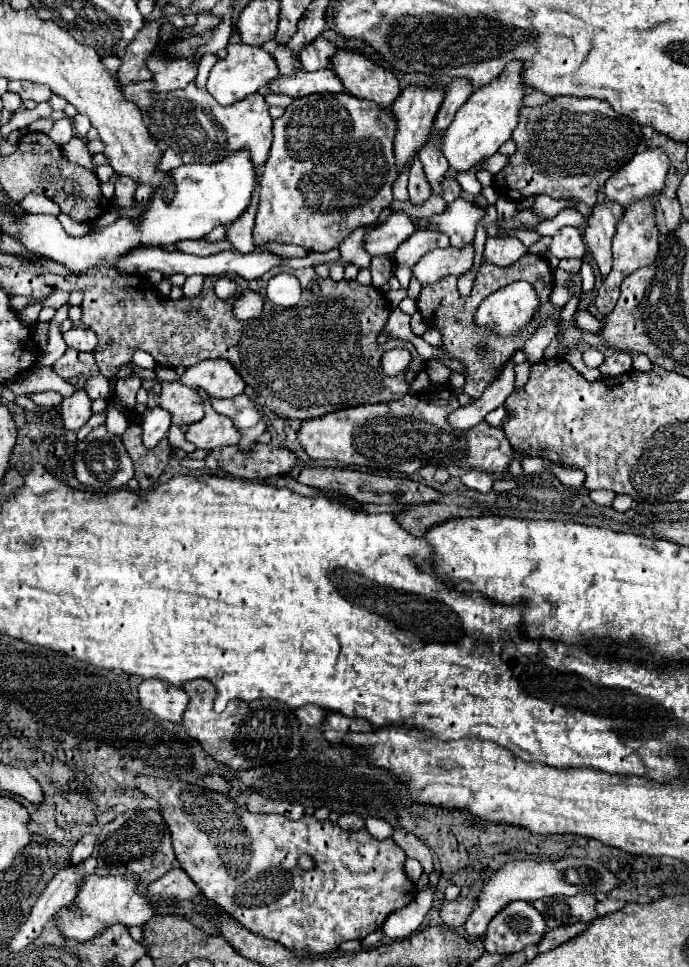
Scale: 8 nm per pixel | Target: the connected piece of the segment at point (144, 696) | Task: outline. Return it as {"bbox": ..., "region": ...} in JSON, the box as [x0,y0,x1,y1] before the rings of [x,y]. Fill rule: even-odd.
{"bbox":[138,679,188,723],"region":[[[144,679],[138,687],[140,703],[156,717],[180,723],[188,707],[188,693],[180,687],[172,687],[162,679]]]}

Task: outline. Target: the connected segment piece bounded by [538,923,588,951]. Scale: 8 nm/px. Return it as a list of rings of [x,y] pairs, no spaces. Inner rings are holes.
[[[574,923],[574,925],[566,925],[566,927],[558,927],[558,929],[550,929],[550,931],[542,937],[538,949],[540,949],[540,951],[550,951],[550,949],[554,949],[554,947],[558,947],[558,945],[562,945],[562,943],[574,939],[576,935],[584,933],[586,927],[588,927],[586,923]]]

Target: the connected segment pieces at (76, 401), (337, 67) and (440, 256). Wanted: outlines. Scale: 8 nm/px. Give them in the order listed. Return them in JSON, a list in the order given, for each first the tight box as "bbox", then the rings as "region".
[{"bbox":[60,391,92,433],"region":[[[76,391],[72,397],[66,397],[60,405],[60,415],[62,415],[62,423],[66,431],[74,431],[78,433],[80,427],[90,419],[92,411],[90,411],[90,397],[86,395],[86,391]]]},{"bbox":[332,51,400,109],"region":[[[338,51],[332,59],[332,69],[348,93],[358,99],[374,101],[376,105],[382,105],[382,109],[390,107],[400,95],[398,79],[360,53]]]},{"bbox":[412,245,474,285],"region":[[[468,245],[464,249],[454,249],[454,247],[446,247],[446,249],[434,249],[428,255],[424,255],[414,267],[412,267],[412,275],[422,283],[422,285],[430,285],[436,283],[438,279],[444,279],[448,275],[462,275],[470,269],[474,261],[474,247]]]}]

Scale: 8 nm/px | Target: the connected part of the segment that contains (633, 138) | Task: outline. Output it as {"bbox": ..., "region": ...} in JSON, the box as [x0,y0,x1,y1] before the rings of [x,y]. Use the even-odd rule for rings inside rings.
{"bbox":[492,97,642,205],"region":[[[552,97],[540,107],[524,107],[520,111],[512,141],[516,143],[516,153],[510,155],[508,165],[494,175],[496,183],[492,181],[500,197],[510,201],[520,201],[520,197],[530,195],[548,195],[552,199],[578,197],[588,205],[596,205],[598,191],[604,183],[636,155],[642,133],[638,123],[618,115],[600,99]]]}

